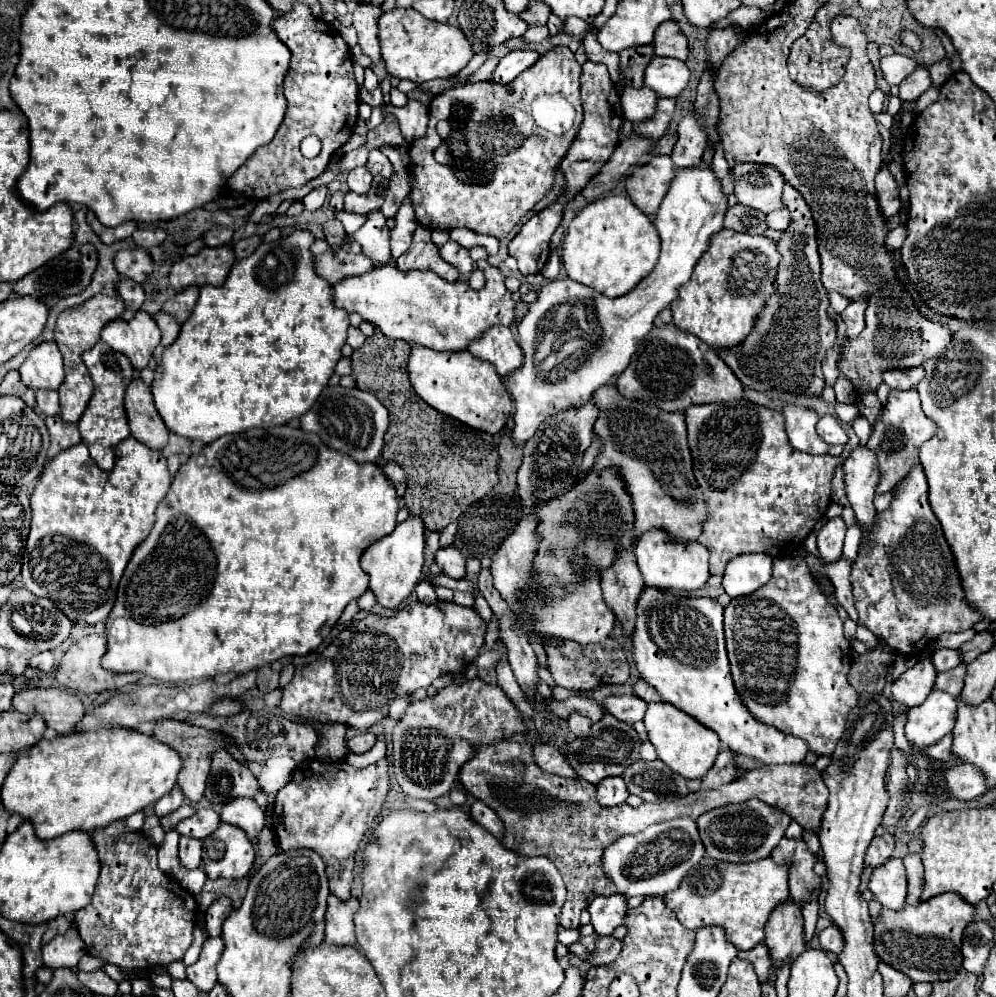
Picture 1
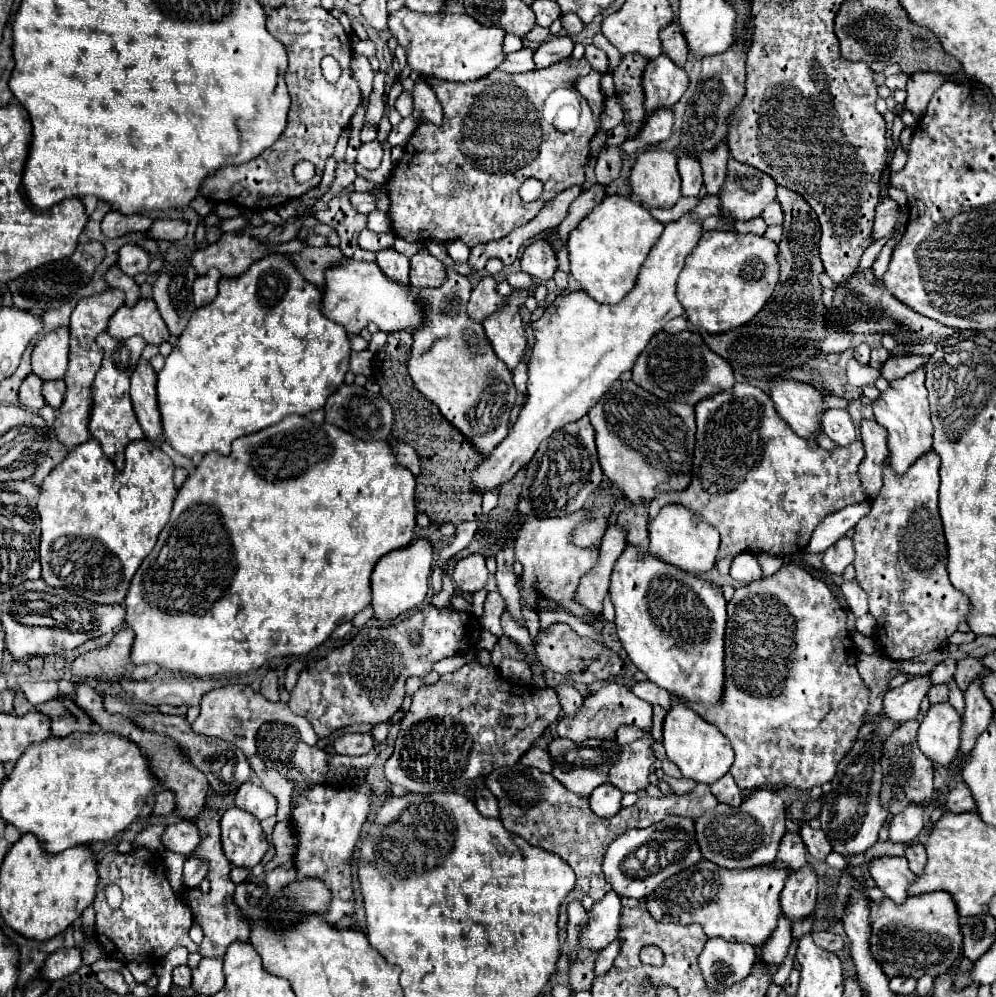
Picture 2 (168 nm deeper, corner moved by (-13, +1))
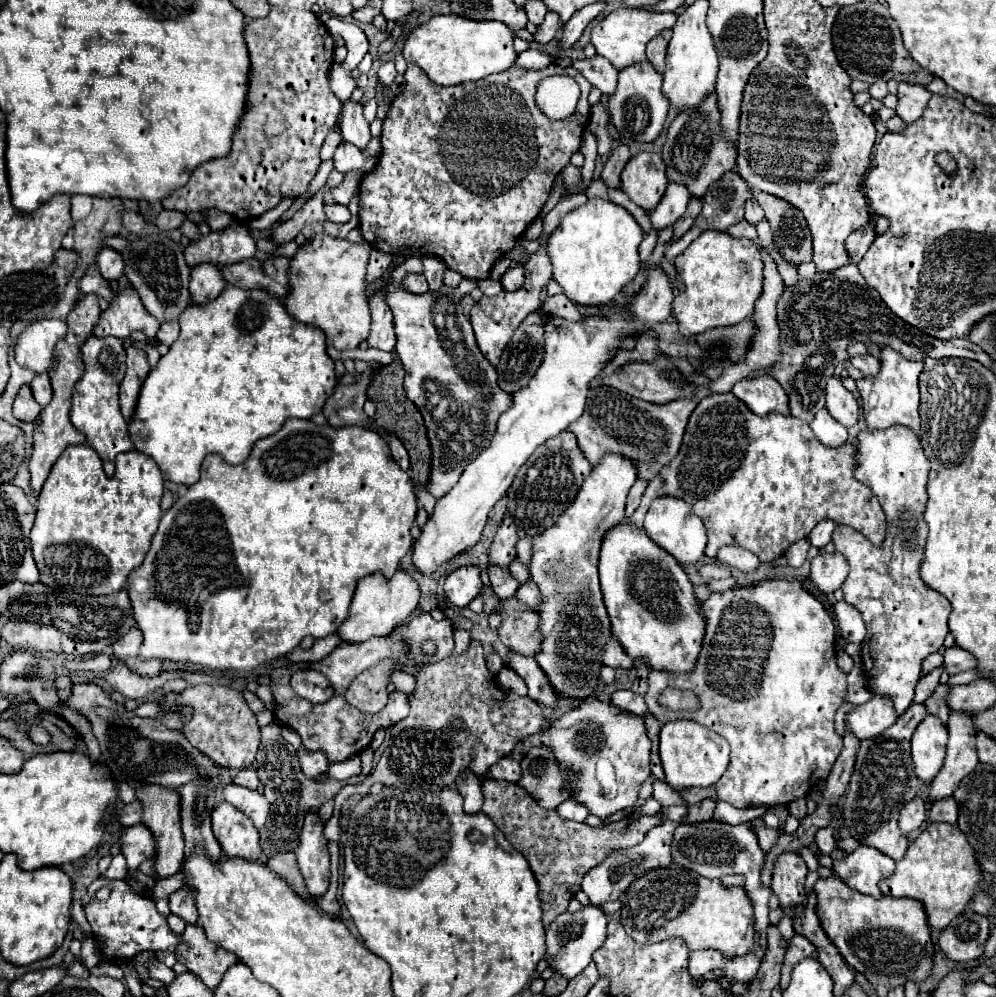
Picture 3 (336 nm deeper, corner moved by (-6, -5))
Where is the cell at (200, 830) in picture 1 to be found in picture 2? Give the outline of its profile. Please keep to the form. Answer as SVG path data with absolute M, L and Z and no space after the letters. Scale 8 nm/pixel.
M177 822L165 826L161 840L167 850L187 856L199 844L199 832L193 822Z

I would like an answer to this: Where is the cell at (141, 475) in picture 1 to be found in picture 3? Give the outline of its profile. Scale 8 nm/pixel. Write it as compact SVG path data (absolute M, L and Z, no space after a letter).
M68 446L52 466L50 476L40 490L36 520L30 532L34 560L40 570L40 582L62 594L70 594L70 590L92 596L120 592L128 580L128 574L142 564L146 552L150 550L150 540L158 528L158 520L162 518L162 494L162 472L150 456L134 450L116 456L116 474L108 478L104 474L102 460L92 446Z

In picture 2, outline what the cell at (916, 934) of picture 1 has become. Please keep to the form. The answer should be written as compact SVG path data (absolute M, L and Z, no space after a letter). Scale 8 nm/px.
M931 892L909 896L903 904L895 904L889 898L883 898L881 902L869 900L869 908L871 954L887 978L921 978L923 974L937 978L953 966L955 958L959 956L963 936L959 932L955 902L951 902L949 894Z

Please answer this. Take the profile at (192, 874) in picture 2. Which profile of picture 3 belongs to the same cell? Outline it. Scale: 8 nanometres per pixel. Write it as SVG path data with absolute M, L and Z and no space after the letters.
M182 886L174 894L170 894L170 910L180 918L184 918L188 924L194 924L198 918L196 918L196 902L192 896L192 888Z

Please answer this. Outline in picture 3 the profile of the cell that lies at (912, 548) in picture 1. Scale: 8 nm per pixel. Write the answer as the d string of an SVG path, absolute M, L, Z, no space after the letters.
M894 426L888 430L864 430L858 434L858 466L856 466L856 480L866 484L874 496L880 500L880 506L886 514L888 530L884 544L880 548L872 546L866 536L856 532L854 528L848 526L838 526L834 530L834 544L836 550L842 552L850 564L848 578L842 584L844 590L844 600L852 606L856 606L866 622L866 638L862 642L862 662L864 662L864 672L868 676L868 686L874 694L880 696L890 696L894 700L896 712L904 714L908 706L914 700L914 686L920 678L920 664L922 660L938 652L938 648L944 644L944 638L948 634L948 616L950 616L950 604L946 596L940 596L938 592L932 592L920 580L920 564L924 560L924 544L928 536L928 524L924 522L924 508L926 508L926 498L928 498L928 458L922 452L920 438L910 432L904 426Z

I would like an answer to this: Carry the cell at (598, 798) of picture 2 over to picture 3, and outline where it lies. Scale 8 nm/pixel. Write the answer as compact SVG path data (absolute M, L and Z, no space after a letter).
M572 798L564 800L564 804L558 806L558 814L566 820L576 820L576 822L584 822L590 816L588 808L584 808L584 804L580 804L578 800L572 800Z

